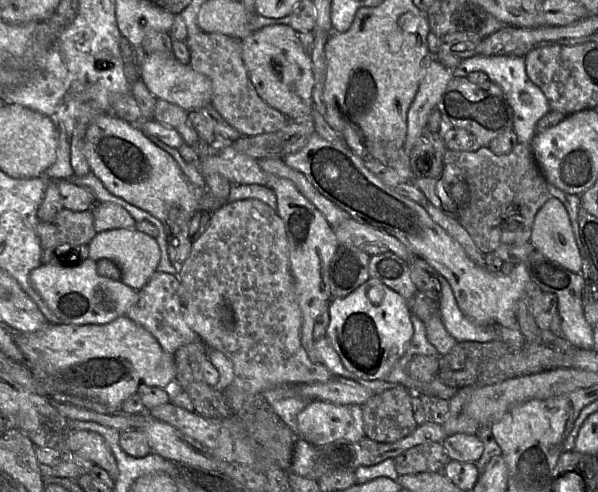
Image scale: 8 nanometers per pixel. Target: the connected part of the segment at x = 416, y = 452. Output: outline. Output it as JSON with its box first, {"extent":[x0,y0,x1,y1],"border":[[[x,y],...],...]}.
{"extent":[394,440,450,476],"border":[[[432,440],[415,445],[394,458],[399,476],[443,472],[450,460],[442,442]]]}

